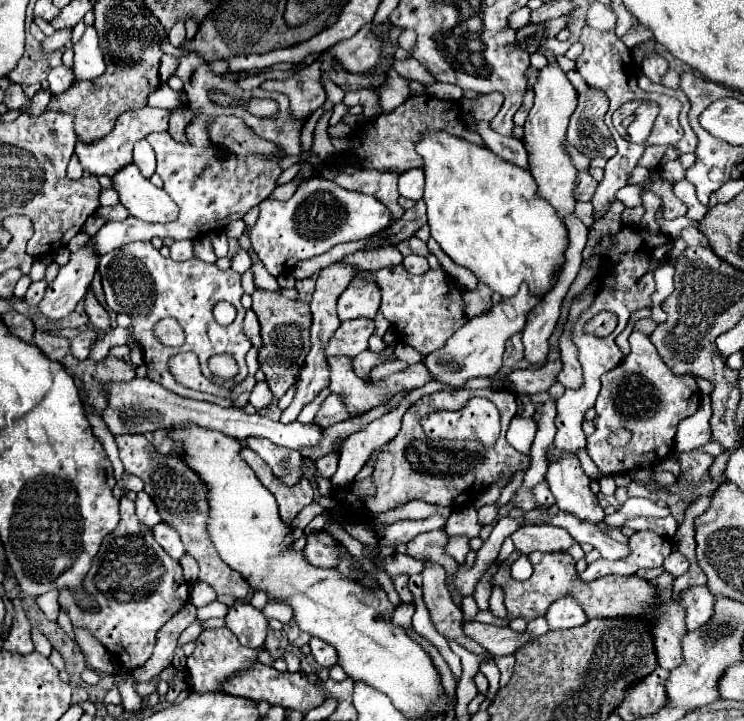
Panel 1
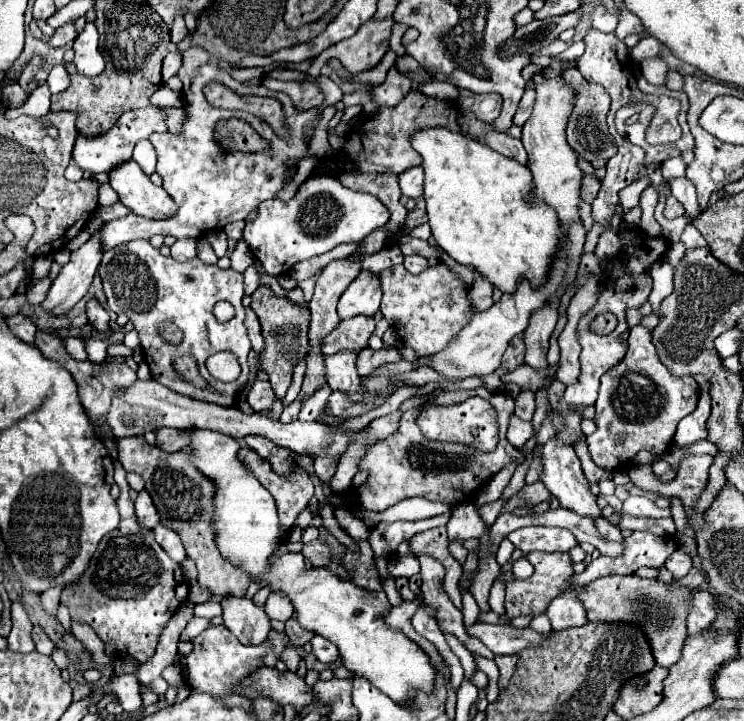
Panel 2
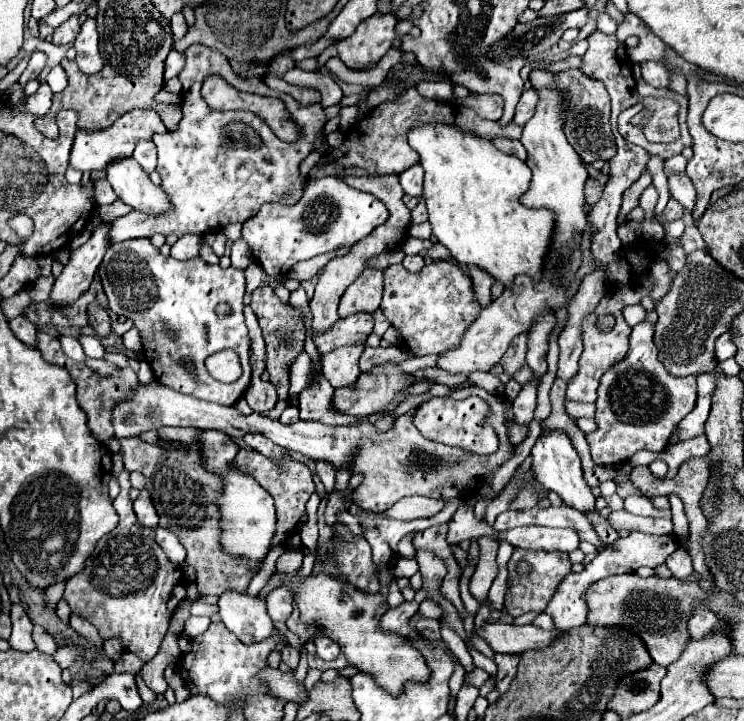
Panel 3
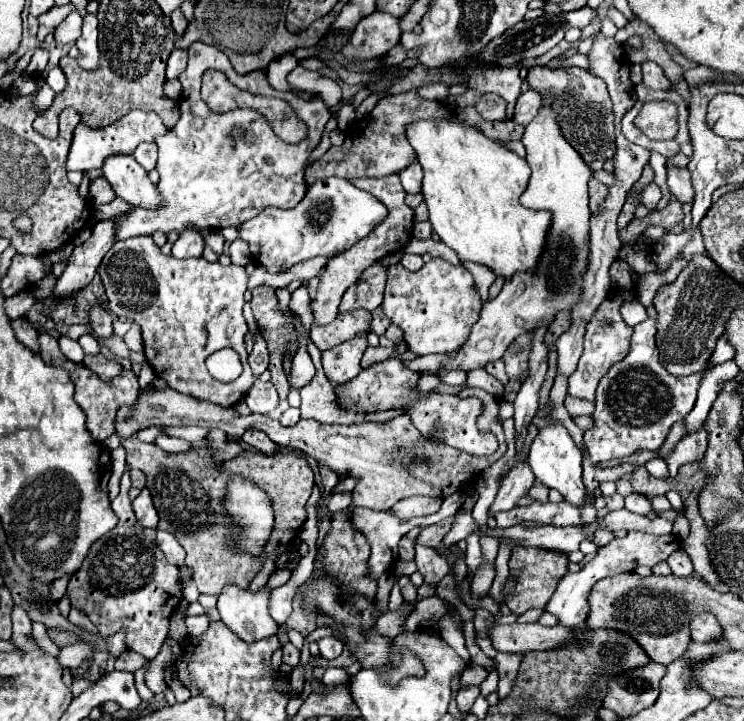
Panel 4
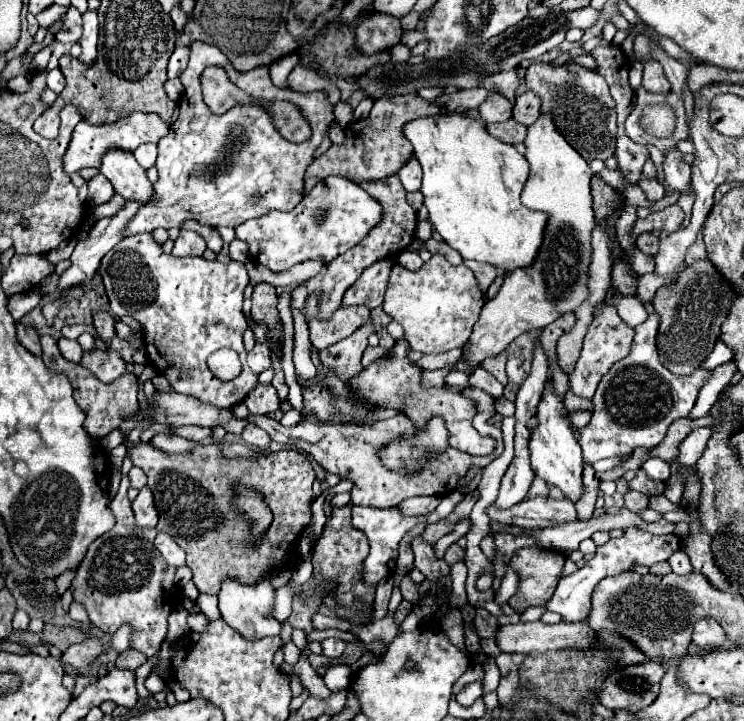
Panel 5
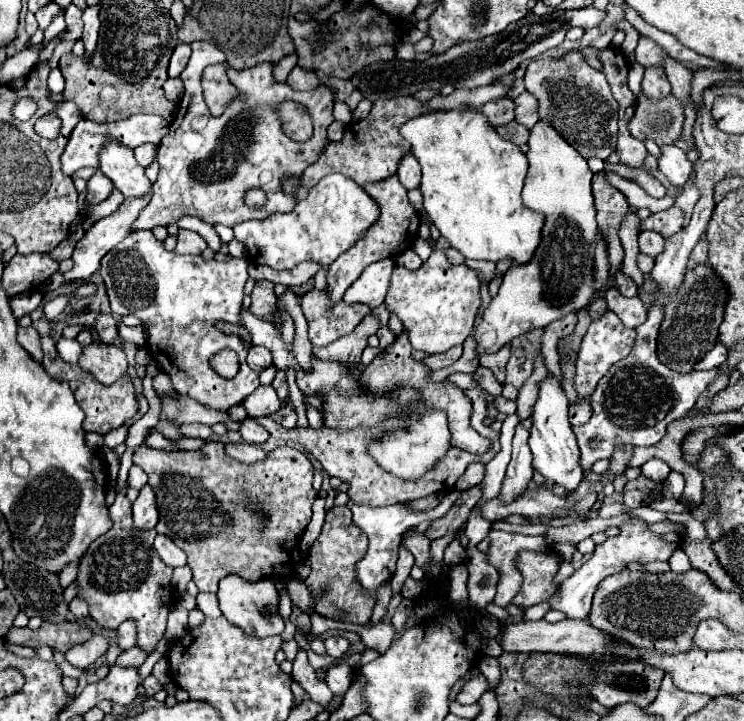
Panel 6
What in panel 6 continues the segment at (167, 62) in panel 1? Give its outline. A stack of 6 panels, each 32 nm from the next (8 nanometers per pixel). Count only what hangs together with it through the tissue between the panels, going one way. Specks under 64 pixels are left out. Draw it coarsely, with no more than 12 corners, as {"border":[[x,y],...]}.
{"border":[[178,44],[172,58],[168,76],[180,76],[188,64],[192,48]]}

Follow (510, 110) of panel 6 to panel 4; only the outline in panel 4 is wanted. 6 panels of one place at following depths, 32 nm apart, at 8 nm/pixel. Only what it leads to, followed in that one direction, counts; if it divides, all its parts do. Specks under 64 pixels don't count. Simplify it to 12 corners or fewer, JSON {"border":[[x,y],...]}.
{"border":[[484,94],[476,110],[488,122],[506,120],[506,100]]}

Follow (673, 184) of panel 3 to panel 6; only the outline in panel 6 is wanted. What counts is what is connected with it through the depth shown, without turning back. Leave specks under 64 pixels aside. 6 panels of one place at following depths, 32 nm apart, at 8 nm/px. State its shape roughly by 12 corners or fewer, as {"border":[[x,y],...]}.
{"border":[[676,144],[660,148],[660,172],[676,186],[692,174],[692,162]]}

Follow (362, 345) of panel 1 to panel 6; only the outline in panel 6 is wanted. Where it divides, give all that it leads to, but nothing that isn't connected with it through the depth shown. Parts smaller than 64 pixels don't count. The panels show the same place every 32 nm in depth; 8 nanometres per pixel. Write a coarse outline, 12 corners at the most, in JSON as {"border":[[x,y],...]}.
{"border":[[302,296],[310,342],[326,346],[352,332],[370,308]]}

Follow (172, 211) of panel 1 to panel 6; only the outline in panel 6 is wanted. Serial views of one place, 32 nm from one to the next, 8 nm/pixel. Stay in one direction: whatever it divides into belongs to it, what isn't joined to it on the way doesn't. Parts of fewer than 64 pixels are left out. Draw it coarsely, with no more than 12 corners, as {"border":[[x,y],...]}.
{"border":[[100,148],[100,170],[126,198],[152,186],[132,148]]}

